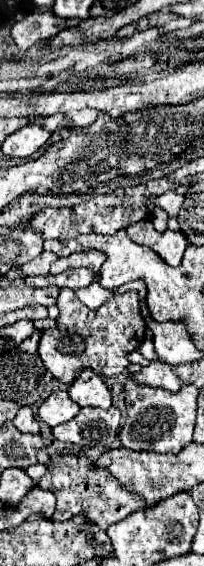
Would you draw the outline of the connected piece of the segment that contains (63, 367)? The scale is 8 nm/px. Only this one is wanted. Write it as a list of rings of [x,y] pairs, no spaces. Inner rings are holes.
[[[61,289],[57,307],[61,311],[57,327],[41,333],[39,355],[47,371],[59,381],[71,385],[79,371],[91,369],[103,377],[113,377],[125,371],[129,365],[127,355],[135,351],[145,339],[145,323],[137,315],[137,291],[127,291],[103,303],[99,309],[87,309],[73,293],[73,289]],[[141,325],[141,331],[139,331]]]

